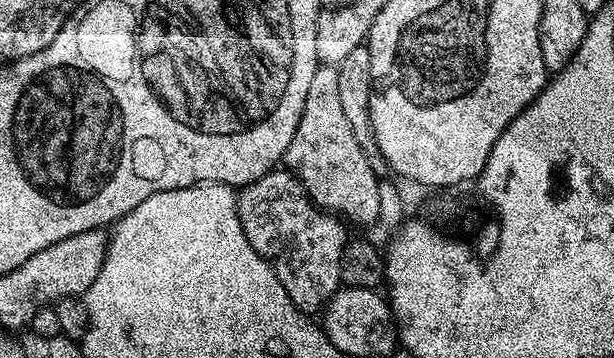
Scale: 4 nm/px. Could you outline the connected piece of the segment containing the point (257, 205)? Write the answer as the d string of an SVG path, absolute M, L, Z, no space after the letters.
M275 169L263 176L262 179L256 180L250 185L243 186L239 195L237 196L237 209L239 211L239 222L242 223L243 234L249 240L250 245L264 258L270 261L272 269L275 271L275 277L284 286L286 293L289 295L291 301L294 303L296 309L305 315L314 315L312 313L321 312L327 305L329 299L341 288L342 282L341 275L341 257L344 254L344 249L348 242L348 235L346 235L347 226L343 220L335 214L330 214L326 211L321 211L313 204L312 198L307 194L304 185L300 183L299 178L296 177L291 170L288 169Z

